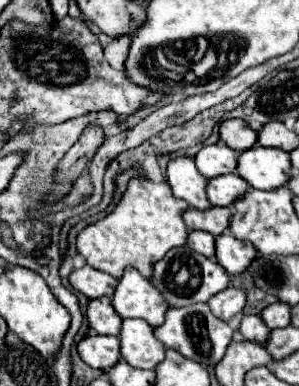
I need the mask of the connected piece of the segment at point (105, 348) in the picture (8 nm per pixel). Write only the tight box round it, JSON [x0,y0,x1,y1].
[77,332,121,370]

